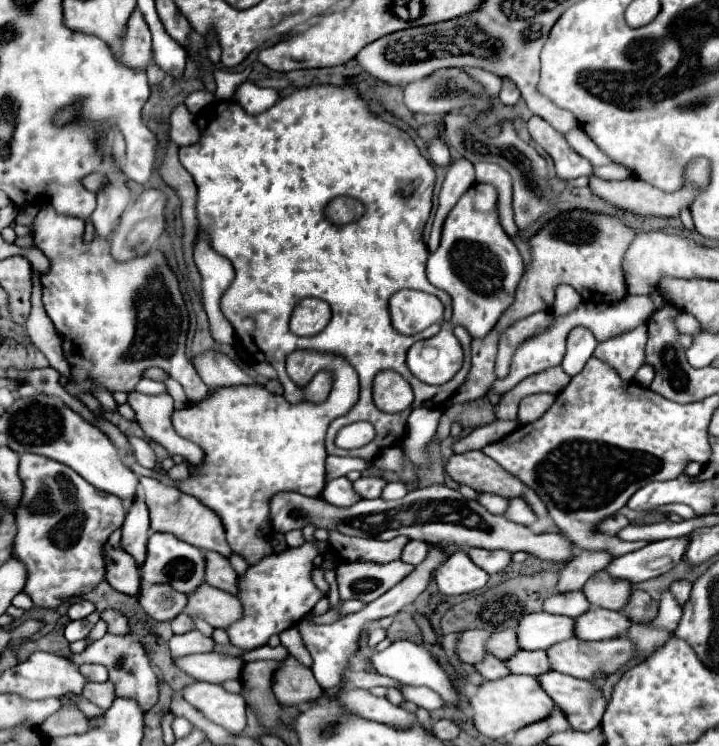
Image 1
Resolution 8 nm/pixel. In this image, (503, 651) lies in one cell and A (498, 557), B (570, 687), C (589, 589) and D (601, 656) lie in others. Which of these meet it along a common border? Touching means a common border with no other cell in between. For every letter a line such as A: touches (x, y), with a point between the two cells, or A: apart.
A: apart
B: apart
C: apart
D: apart

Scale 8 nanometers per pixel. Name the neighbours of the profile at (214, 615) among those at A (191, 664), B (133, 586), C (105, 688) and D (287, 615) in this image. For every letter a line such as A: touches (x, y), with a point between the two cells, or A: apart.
A: apart
B: apart
C: apart
D: touches (241, 616)

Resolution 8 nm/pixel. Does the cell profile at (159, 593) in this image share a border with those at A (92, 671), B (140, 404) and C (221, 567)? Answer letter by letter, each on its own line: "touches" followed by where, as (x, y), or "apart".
A: apart
B: apart
C: apart

